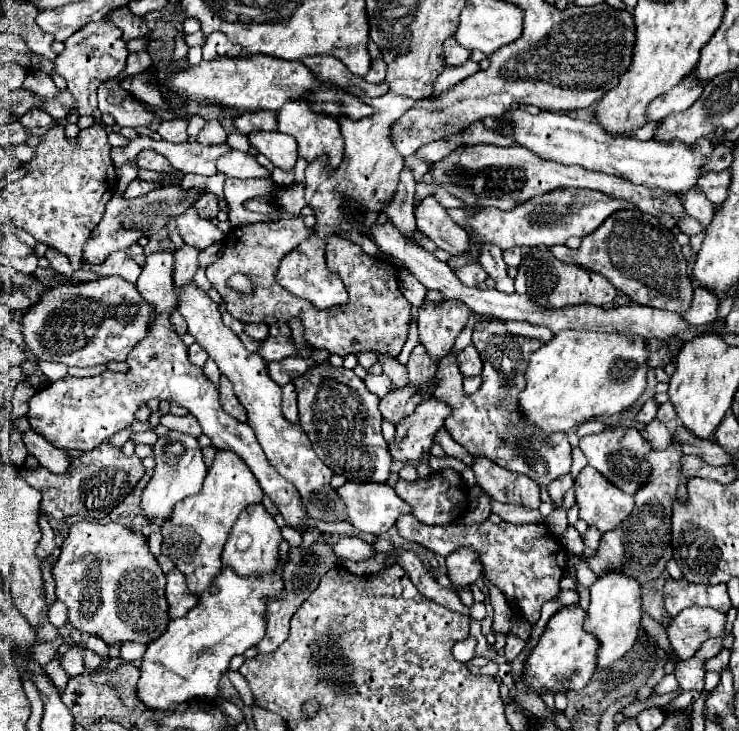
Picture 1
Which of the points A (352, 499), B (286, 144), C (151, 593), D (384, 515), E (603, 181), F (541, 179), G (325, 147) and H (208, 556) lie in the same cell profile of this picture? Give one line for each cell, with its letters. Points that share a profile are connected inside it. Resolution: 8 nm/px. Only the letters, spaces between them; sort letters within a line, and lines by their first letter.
A D
B
C
E F
G
H

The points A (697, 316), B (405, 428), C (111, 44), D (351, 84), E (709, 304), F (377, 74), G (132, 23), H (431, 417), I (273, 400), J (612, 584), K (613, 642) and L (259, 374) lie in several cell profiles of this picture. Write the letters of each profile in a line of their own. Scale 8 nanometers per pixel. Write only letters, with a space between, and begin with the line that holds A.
A E
B H
C
D
F
G
I L
J K

